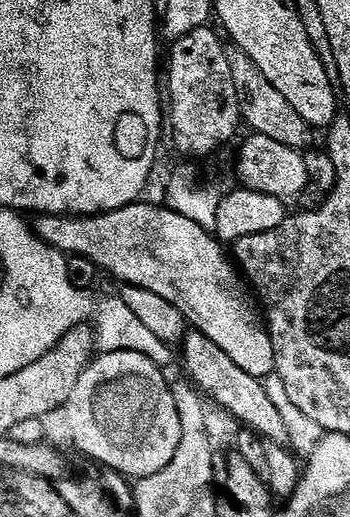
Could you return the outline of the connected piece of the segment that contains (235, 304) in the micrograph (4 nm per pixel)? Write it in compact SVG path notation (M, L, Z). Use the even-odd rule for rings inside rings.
M144 204L127 205L109 213L95 215L42 213L35 218L34 228L36 234L58 252L73 258L85 257L90 264L105 269L110 276L117 277L125 286L145 288L146 291L162 296L167 303L172 303L181 312L185 322L195 332L206 335L206 339L214 339L214 343L218 343L218 347L222 347L222 351L226 351L226 355L230 355L230 359L234 359L234 363L238 363L238 367L242 367L246 375L267 379L276 371L274 343L253 294L246 288L229 254L228 257L224 254L225 246L209 230L198 227L198 223L178 215L173 209L163 204Z

